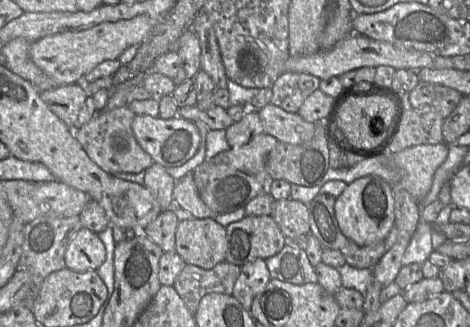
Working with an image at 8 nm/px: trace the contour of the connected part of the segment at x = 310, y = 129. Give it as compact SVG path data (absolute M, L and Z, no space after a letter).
M269 103L258 110L264 132L279 142L301 145L309 142L316 131L316 124L304 120L298 113L290 113Z

